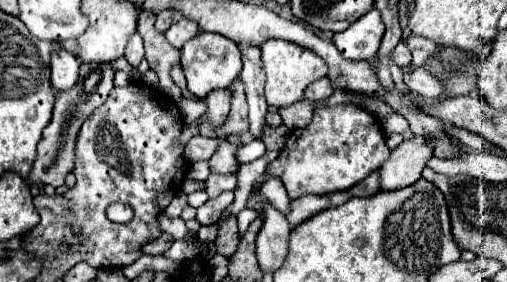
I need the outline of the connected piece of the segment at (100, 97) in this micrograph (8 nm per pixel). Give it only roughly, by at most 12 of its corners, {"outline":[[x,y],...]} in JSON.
{"outline":[[82,63],[38,143],[34,183],[64,185],[80,127],[114,87],[110,63]]}

